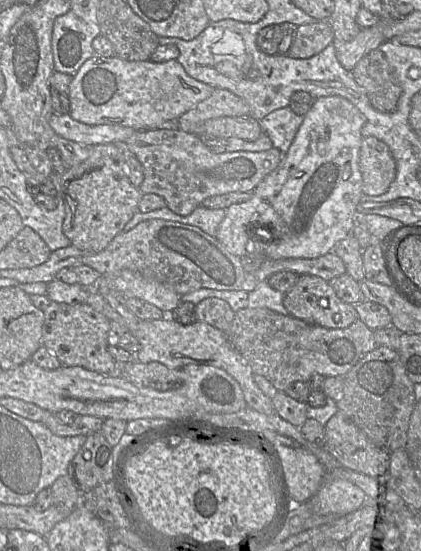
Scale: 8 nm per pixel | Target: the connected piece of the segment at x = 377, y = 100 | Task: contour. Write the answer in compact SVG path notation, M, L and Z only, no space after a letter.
M379 49L370 51L351 73L375 110L382 113L396 110L402 88Z

